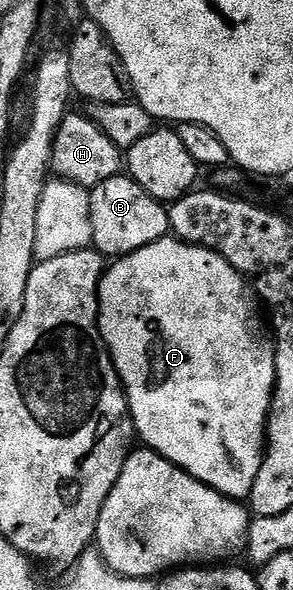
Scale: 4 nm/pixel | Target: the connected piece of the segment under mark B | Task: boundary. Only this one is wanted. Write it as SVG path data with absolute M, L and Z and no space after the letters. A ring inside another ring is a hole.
M126 174L115 175L109 181L90 188L91 242L94 250L104 257L122 257L159 239L168 238L171 226L168 208L149 197Z

